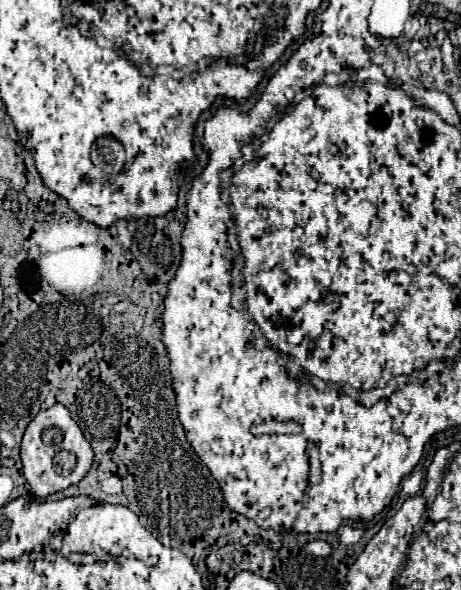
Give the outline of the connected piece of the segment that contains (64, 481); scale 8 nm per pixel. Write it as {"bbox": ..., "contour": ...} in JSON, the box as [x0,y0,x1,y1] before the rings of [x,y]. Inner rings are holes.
{"bbox":[21,404,95,496],"contour":[[[55,404],[43,412],[39,412],[31,424],[25,430],[23,442],[21,442],[21,460],[23,460],[23,474],[33,490],[35,496],[49,496],[59,490],[69,488],[71,484],[77,484],[91,468],[95,458],[95,452],[87,438],[83,436],[79,424],[71,418],[71,412],[63,404]],[[55,456],[61,456],[63,462],[63,472],[57,470],[55,466]]]}

